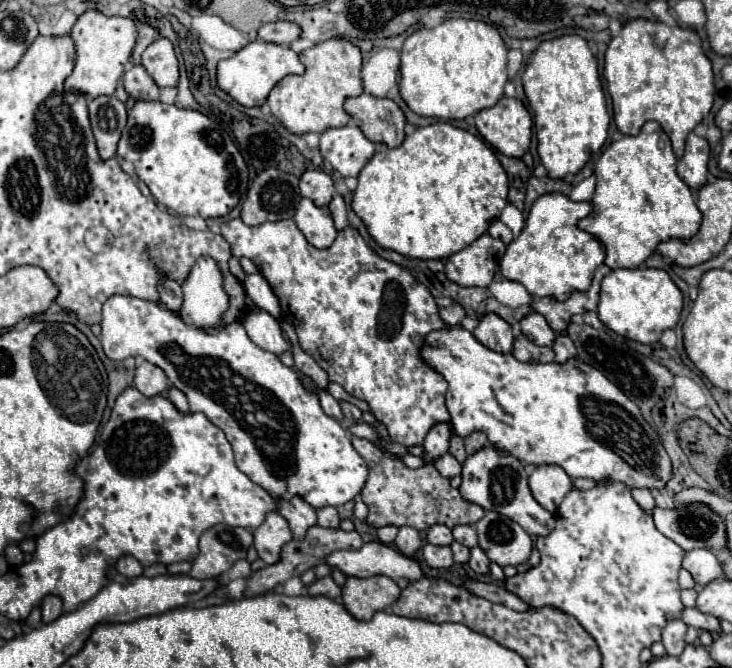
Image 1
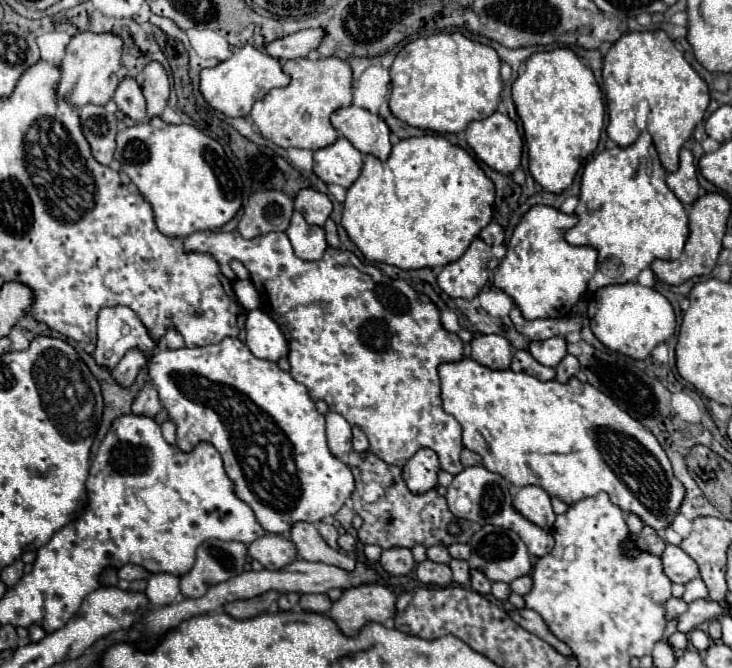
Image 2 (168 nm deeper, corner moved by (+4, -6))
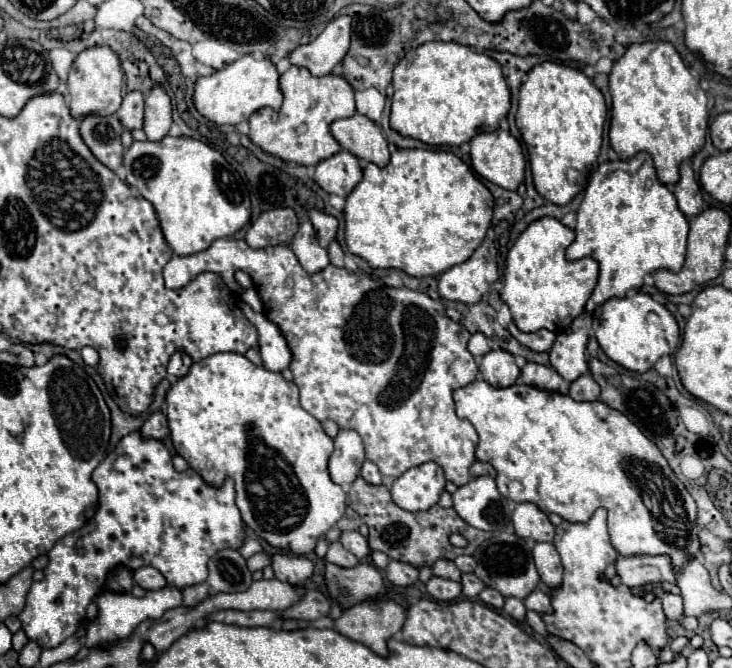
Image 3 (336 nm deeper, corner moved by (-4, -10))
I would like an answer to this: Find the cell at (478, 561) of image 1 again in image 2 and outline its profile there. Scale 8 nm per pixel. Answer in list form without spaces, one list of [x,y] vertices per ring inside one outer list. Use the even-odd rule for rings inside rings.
[[[470,571],[470,583],[472,583],[472,589],[474,591],[478,591],[478,593],[482,593],[482,595],[486,595],[486,593],[490,593],[490,585],[492,585],[492,581],[490,579],[486,579],[486,575],[482,575],[482,571]]]

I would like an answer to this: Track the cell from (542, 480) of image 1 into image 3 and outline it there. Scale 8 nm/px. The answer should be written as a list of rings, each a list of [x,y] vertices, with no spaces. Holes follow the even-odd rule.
[[[532,503],[516,505],[512,513],[512,525],[514,525],[514,533],[522,539],[532,539],[538,543],[540,541],[552,543],[554,539],[554,525],[548,521],[548,515],[542,513]]]

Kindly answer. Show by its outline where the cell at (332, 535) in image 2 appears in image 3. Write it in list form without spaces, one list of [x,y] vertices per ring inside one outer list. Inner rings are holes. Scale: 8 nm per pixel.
[[[338,541],[328,547],[326,561],[334,563],[334,565],[340,565],[340,567],[354,567],[358,563],[358,559],[350,551],[346,551]]]

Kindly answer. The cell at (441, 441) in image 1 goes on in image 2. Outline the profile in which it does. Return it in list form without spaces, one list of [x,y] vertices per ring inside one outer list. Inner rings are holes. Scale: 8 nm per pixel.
[[[420,449],[402,469],[404,481],[412,493],[426,493],[428,489],[436,487],[438,471],[438,455],[430,449]]]

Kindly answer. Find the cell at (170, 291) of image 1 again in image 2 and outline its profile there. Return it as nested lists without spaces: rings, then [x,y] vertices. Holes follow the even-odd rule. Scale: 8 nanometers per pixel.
[[[168,329],[166,331],[166,335],[164,335],[164,343],[168,345],[168,347],[172,347],[172,349],[176,349],[176,347],[184,347],[184,339],[182,339],[182,335],[176,331],[176,329]]]

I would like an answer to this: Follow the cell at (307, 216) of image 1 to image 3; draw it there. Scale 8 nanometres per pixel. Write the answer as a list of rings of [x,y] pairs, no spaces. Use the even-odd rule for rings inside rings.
[[[304,221],[298,229],[298,233],[294,235],[292,243],[290,243],[294,255],[298,257],[300,265],[310,273],[318,273],[322,271],[326,265],[330,265],[330,259],[328,259],[328,251],[324,247],[318,245],[316,241],[316,231],[312,227],[310,221]]]

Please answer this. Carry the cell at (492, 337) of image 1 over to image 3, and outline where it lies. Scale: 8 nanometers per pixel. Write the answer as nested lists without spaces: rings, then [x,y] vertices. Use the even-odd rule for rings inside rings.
[[[490,351],[480,361],[482,379],[492,387],[510,387],[518,381],[520,369],[508,351]]]

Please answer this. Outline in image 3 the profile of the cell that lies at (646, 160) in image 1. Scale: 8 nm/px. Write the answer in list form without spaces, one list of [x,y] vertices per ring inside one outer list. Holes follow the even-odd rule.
[[[638,153],[628,161],[606,161],[598,165],[584,191],[576,221],[576,239],[566,249],[566,259],[592,257],[600,265],[600,279],[586,303],[586,311],[594,311],[606,299],[624,297],[626,291],[642,287],[644,277],[658,269],[676,273],[684,265],[690,227],[678,209],[674,193],[658,183],[648,153]]]

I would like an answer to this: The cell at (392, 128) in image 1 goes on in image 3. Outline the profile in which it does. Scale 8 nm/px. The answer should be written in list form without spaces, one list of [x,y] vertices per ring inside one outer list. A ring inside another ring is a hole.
[[[352,115],[338,119],[330,125],[332,137],[342,149],[350,151],[358,159],[366,159],[378,167],[386,167],[390,161],[388,141],[382,137],[380,127],[364,115]]]

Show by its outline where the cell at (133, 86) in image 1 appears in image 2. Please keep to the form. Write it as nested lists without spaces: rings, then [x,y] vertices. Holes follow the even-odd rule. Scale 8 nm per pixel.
[[[124,77],[114,93],[114,101],[118,105],[118,109],[132,117],[136,123],[146,119],[146,99],[142,95],[142,89],[138,85],[136,79],[132,77]]]

